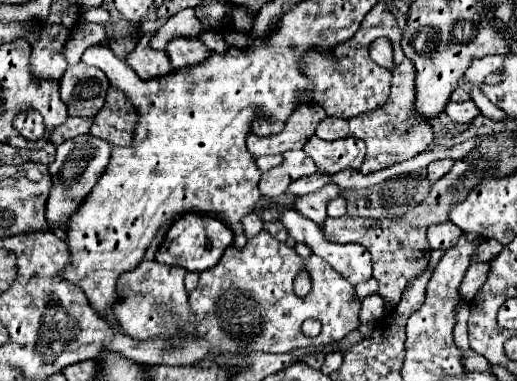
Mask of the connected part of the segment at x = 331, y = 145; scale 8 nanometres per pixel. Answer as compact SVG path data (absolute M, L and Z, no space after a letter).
M312 135L310 141L304 145L304 151L314 159L316 167L324 175L334 175L348 167L358 171L366 155L366 145L362 143L362 139L354 137L322 141L316 135Z

